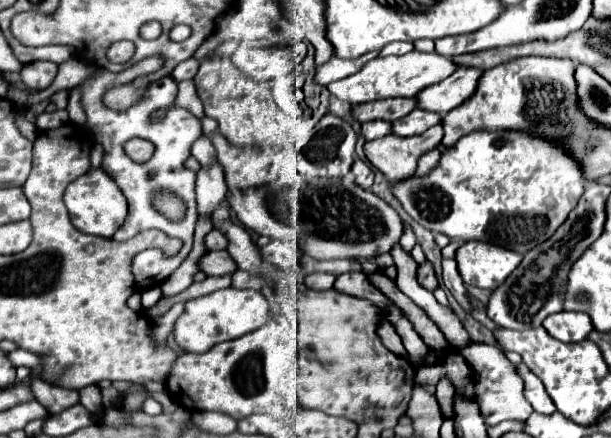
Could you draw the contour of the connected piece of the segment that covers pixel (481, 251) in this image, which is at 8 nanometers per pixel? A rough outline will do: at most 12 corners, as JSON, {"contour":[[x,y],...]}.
{"contour":[[488,242],[456,250],[464,284],[496,290],[522,254]]}

